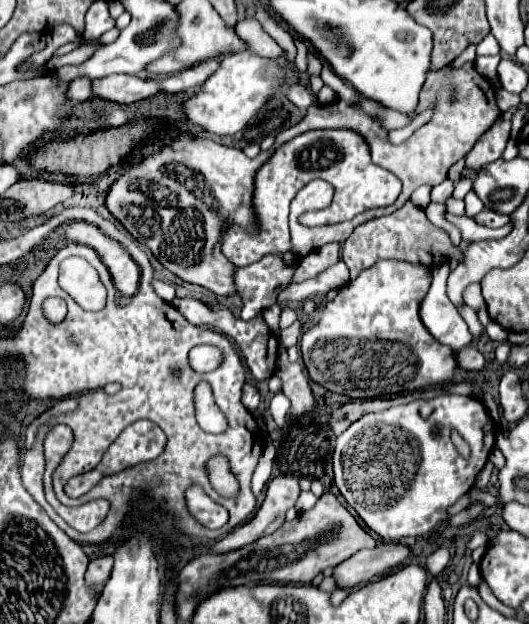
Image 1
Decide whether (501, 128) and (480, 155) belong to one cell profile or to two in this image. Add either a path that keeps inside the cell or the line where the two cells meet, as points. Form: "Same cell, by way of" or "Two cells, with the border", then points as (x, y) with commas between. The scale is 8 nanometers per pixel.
Same cell, by way of (485, 145)

